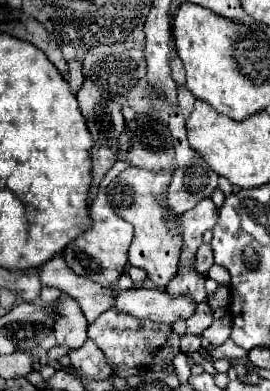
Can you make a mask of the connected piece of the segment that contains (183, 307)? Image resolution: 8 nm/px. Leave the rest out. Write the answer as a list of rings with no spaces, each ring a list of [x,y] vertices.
[[[129,288],[113,290],[113,308],[139,320],[175,322],[177,318],[189,318],[195,312],[193,300],[181,300],[181,296],[169,296],[159,288]]]

